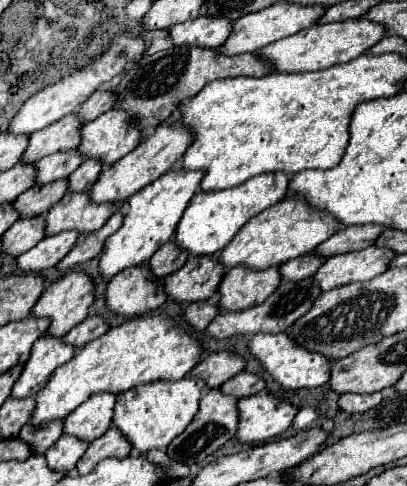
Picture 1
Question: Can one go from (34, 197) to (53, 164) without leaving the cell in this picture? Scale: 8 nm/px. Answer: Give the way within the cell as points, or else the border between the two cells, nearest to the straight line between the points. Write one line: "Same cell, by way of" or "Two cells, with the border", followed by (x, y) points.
Two cells, with the border (35, 184), (39, 186), (46, 186), (48, 183), (55, 183), (59, 180), (67, 179)

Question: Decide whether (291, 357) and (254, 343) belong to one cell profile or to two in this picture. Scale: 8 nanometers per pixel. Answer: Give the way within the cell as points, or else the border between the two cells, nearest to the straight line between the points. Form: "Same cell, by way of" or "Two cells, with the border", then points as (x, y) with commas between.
Same cell, by way of (276, 351)

